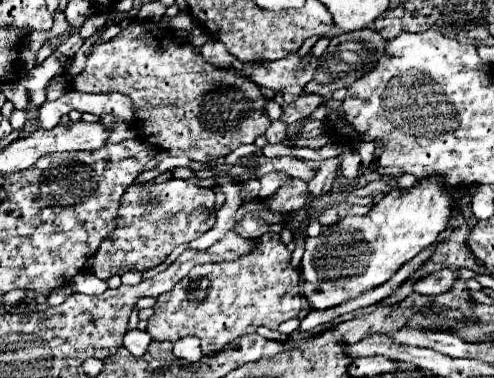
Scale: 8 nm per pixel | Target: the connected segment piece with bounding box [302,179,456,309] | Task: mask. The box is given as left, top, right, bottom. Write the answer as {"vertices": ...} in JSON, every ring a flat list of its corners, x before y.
{"vertices":[[420,179,414,187,402,191,390,191,380,199,372,211,364,217,344,217,336,225,324,229,318,237,306,237,306,251,302,257,302,293,308,297,312,309,328,309,336,307,348,299,358,297,366,289,378,287,386,283,406,261,416,257,428,245,436,241,436,237,446,229,446,223,454,209,454,199,450,189,440,183,440,179]]}

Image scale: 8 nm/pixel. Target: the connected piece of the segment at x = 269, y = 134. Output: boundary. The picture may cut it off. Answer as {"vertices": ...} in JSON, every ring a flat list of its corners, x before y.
{"vertices":[[272,120,265,133,269,144,277,144,286,139,287,126,282,121]]}

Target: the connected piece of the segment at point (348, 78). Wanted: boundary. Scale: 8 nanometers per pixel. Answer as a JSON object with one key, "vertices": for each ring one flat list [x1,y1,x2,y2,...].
{"vertices":[[360,29,360,31,350,31,350,33,342,33,330,39,328,49,328,59,320,59,320,63,328,63,326,67,318,67,316,77,312,79,312,83,308,83,308,87,304,87,306,95,324,95,324,97,332,97,332,93,338,87,350,87,356,79,360,79,364,73,368,73,380,59,380,55,384,53,386,41,374,31,374,29]]}

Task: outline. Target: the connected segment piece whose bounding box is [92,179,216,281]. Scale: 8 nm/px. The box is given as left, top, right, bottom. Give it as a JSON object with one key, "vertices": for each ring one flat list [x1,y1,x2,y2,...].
{"vertices":[[180,179,180,191,176,193,176,199,146,199,138,205,118,209,116,229,112,235,108,235,108,239,104,239,104,243,100,243,96,255,92,257,92,273,106,281,110,275,122,275,130,269,146,271,162,263,178,245,188,245,212,229,214,219,216,213,212,189]]}

